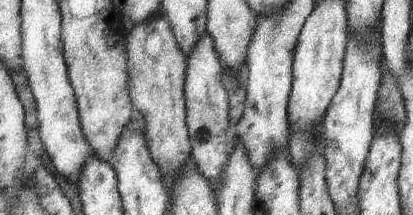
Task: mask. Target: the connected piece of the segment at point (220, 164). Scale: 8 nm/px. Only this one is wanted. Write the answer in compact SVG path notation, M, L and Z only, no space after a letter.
M206 33L188 57L186 73L187 121L193 145L193 157L199 173L209 182L215 195L221 193L224 186L224 170L230 163L238 147L239 137L231 125L231 105L229 93L223 87L223 71L217 50L211 36Z

